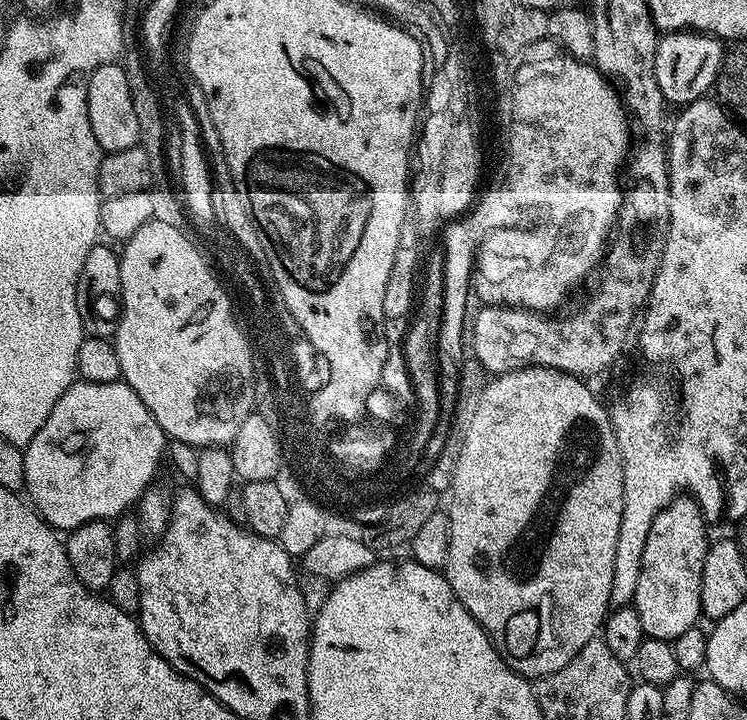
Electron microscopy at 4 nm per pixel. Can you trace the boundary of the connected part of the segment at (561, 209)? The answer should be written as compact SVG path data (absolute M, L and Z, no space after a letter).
M540 44L531 51L525 64L523 76L520 76L519 92L516 94L515 121L512 142L512 161L514 162L514 174L519 177L520 183L529 194L538 194L544 200L544 204L550 208L550 220L546 227L540 230L537 226L530 228L493 228L480 241L476 250L476 267L472 274L472 288L474 296L481 301L481 305L503 304L506 308L528 308L532 312L544 312L545 310L556 310L560 303L587 278L593 275L594 269L603 261L604 254L616 227L616 215L620 209L620 198L622 195L622 169L630 155L630 120L625 111L620 110L616 116L616 144L608 145L608 87L610 81L597 70L595 63L586 60L576 60L569 52L564 51L559 44Z

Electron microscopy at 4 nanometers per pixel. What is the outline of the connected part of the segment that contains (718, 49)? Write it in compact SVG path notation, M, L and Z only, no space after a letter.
M707 32L663 33L654 58L654 74L658 74L658 90L662 90L665 101L669 105L683 106L701 99L707 93L704 91L715 85L725 51L725 45Z

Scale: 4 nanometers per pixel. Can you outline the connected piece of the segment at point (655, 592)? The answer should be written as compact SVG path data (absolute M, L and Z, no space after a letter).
M681 494L666 505L654 518L654 526L650 526L650 535L646 538L646 550L642 550L642 566L638 574L638 590L634 590L631 607L638 610L638 618L642 621L642 630L649 640L676 640L678 634L697 627L701 619L700 595L702 594L702 566L708 553L710 535L706 529L706 521L700 505L687 494Z

